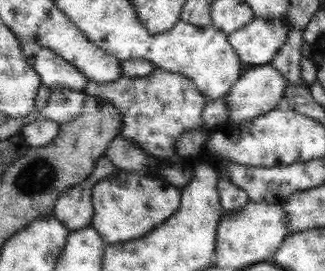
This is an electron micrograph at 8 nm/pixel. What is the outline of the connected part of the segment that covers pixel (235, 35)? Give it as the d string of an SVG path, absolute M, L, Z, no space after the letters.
M254 17L248 24L228 35L228 42L240 62L263 65L272 62L288 37L288 18L268 20Z

